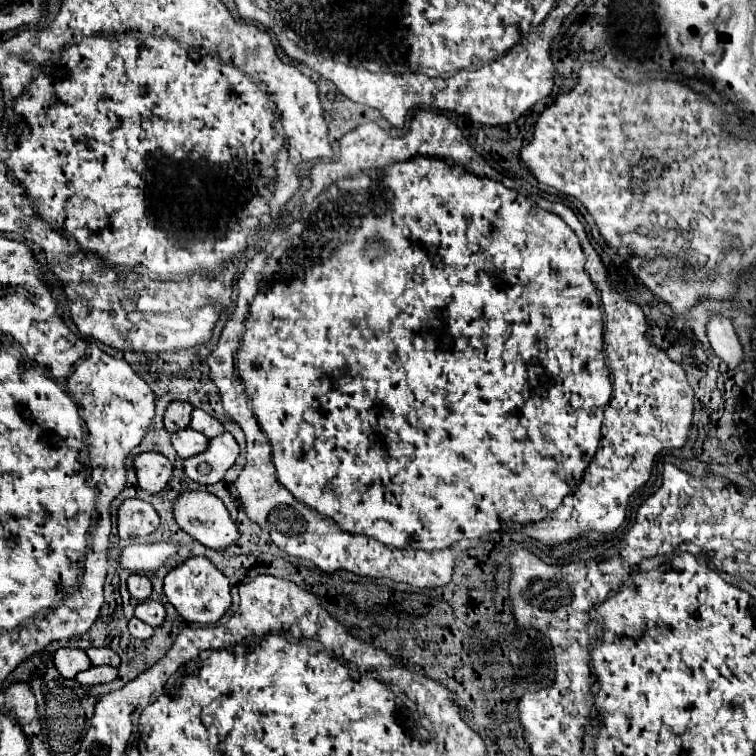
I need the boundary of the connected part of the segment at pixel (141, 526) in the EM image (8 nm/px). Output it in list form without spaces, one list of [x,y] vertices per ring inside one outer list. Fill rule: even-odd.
[[[125,500],[117,510],[117,528],[121,538],[143,538],[157,530],[159,514],[143,500]]]

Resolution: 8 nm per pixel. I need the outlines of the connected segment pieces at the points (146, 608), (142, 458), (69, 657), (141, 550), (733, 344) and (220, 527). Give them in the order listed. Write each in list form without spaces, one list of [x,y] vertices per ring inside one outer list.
[[[149,598],[149,600],[137,604],[137,608],[135,608],[135,618],[139,618],[139,620],[143,620],[145,624],[157,628],[157,626],[161,626],[161,622],[163,622],[163,618],[165,618],[165,608],[163,608],[161,602]]]
[[[155,452],[139,454],[135,458],[135,470],[137,470],[139,486],[151,494],[167,490],[169,480],[173,476],[173,464],[163,454],[155,454]]]
[[[59,648],[53,656],[53,662],[63,678],[75,678],[77,672],[91,668],[91,662],[81,648]]]
[[[177,542],[129,544],[121,552],[121,566],[129,568],[129,570],[157,572],[177,552],[179,552],[179,544]]]
[[[715,312],[711,322],[707,324],[707,336],[709,336],[709,342],[715,350],[715,354],[731,368],[731,370],[737,370],[743,360],[745,360],[745,354],[743,354],[743,346],[733,330],[733,324],[727,316]]]
[[[183,492],[183,494],[179,494],[175,500],[175,518],[177,518],[177,524],[181,526],[181,530],[185,530],[195,540],[199,540],[203,546],[213,548],[213,550],[225,550],[227,546],[235,544],[239,538],[237,524],[231,520],[229,510],[225,508],[225,504],[217,496],[213,496],[209,492]]]

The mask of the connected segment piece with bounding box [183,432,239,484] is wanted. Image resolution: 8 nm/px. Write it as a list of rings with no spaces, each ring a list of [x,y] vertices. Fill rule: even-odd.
[[[225,432],[219,438],[209,440],[209,446],[203,454],[183,460],[185,474],[199,484],[215,484],[235,464],[237,456],[239,444],[229,432]]]

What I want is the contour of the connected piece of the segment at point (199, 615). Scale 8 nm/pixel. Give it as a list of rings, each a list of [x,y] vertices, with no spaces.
[[[193,556],[165,576],[165,596],[187,622],[215,624],[231,606],[229,580],[205,558]]]

